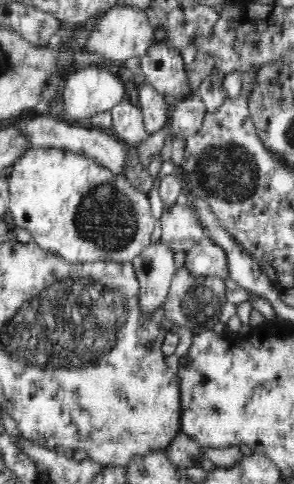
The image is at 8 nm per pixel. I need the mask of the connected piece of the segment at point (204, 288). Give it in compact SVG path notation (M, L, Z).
M182 266L173 275L171 286L163 303L165 317L173 322L176 328L186 327L190 332L209 331L220 322L221 313L226 303L226 284L223 278L195 278Z

